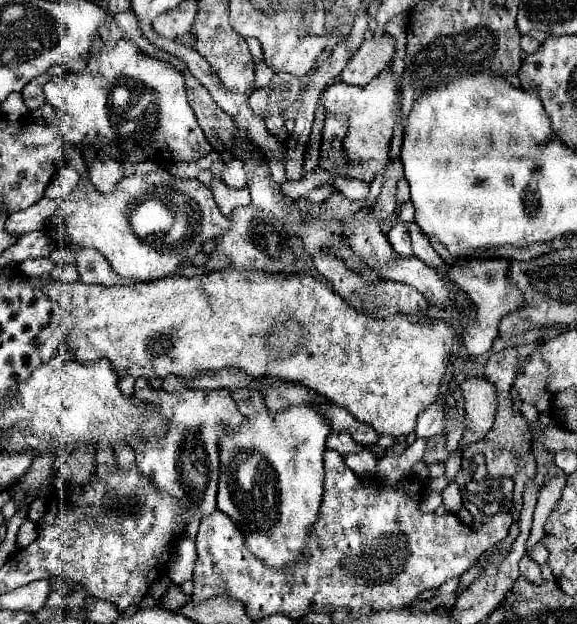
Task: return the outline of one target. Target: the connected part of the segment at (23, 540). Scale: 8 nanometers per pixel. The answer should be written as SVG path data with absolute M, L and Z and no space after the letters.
M25 520L21 524L21 530L17 534L17 546L19 548L25 548L29 542L33 542L37 538L37 526L31 522L31 520Z

